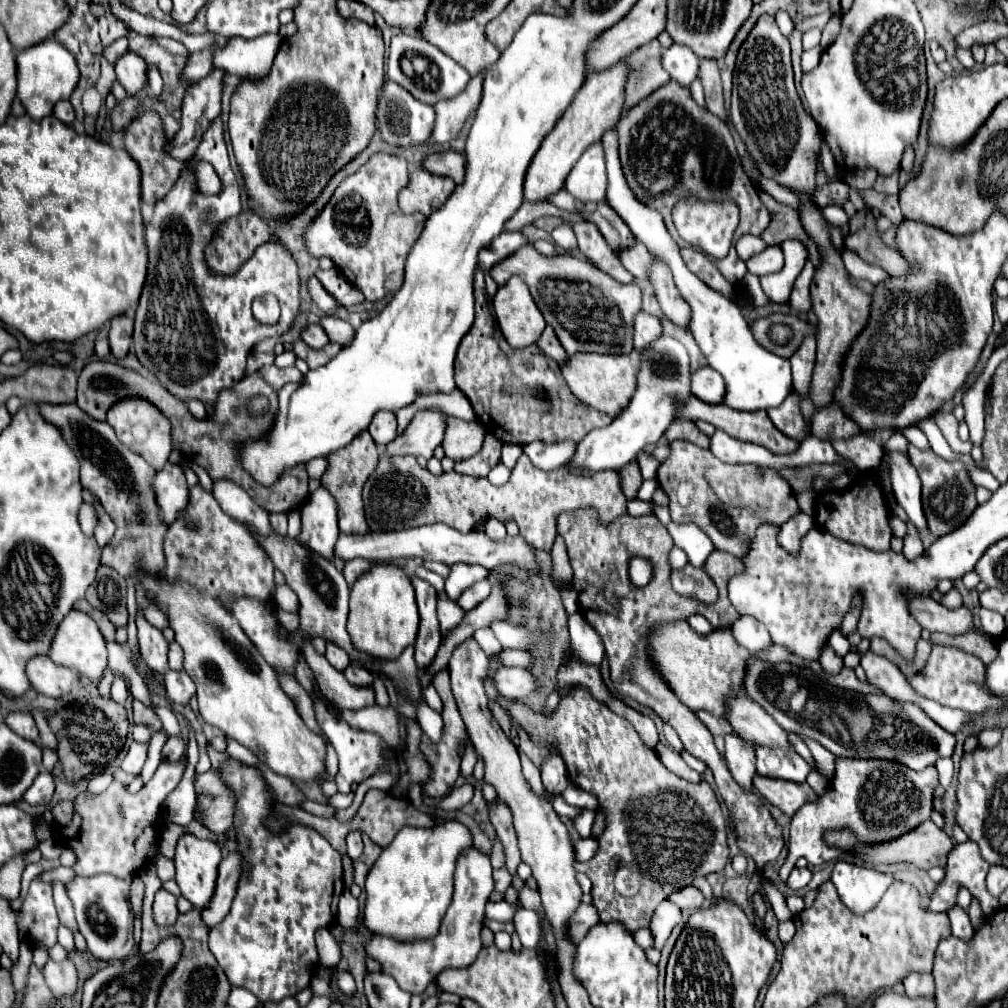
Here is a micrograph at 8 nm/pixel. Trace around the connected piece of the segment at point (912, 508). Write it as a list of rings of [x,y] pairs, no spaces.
[[[888,452],[886,464],[888,464],[888,474],[890,474],[892,492],[894,492],[896,502],[904,508],[910,522],[918,530],[926,530],[926,518],[922,510],[922,500],[920,500],[922,496],[920,478],[918,478],[916,468],[910,464],[904,452]]]

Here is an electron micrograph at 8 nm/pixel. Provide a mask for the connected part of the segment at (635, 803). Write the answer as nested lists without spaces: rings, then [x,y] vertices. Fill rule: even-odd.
[[[575,685],[570,695],[563,698],[560,702],[560,706],[558,706],[558,710],[556,710],[550,718],[544,718],[542,714],[534,714],[532,710],[528,710],[528,708],[526,708],[526,706],[522,706],[522,704],[512,704],[512,716],[514,716],[514,718],[522,724],[522,728],[524,728],[524,730],[528,730],[528,732],[532,734],[532,738],[534,738],[534,740],[538,740],[540,744],[546,744],[546,742],[556,742],[556,744],[558,744],[558,748],[560,748],[560,756],[564,758],[566,768],[568,768],[570,782],[572,782],[574,786],[578,786],[578,788],[582,788],[582,790],[586,790],[586,792],[594,794],[594,796],[596,796],[596,800],[598,800],[598,808],[602,808],[602,810],[604,810],[606,826],[604,826],[604,832],[596,838],[596,840],[598,840],[598,850],[596,850],[594,858],[590,858],[588,862],[576,862],[576,864],[574,864],[576,872],[584,872],[584,874],[592,880],[592,892],[590,892],[590,894],[592,894],[592,904],[594,904],[594,908],[598,910],[600,922],[612,922],[612,920],[618,920],[618,922],[622,922],[622,924],[626,926],[626,930],[628,930],[628,932],[632,932],[632,934],[634,934],[638,928],[646,928],[646,926],[650,926],[650,918],[652,918],[652,914],[654,914],[656,906],[658,906],[662,900],[666,900],[666,898],[668,898],[668,894],[672,894],[674,890],[680,890],[680,888],[684,888],[684,886],[690,886],[690,884],[692,884],[692,880],[694,880],[696,876],[706,876],[706,874],[710,874],[710,872],[720,872],[720,870],[726,866],[726,862],[728,862],[726,822],[724,822],[724,814],[722,814],[722,810],[720,810],[718,798],[716,798],[714,790],[710,788],[710,784],[708,784],[708,782],[706,782],[706,786],[704,786],[704,782],[700,782],[700,784],[692,784],[692,782],[688,782],[688,780],[684,780],[684,778],[680,778],[680,776],[672,774],[672,772],[670,772],[670,770],[660,762],[658,754],[656,754],[654,750],[650,750],[648,746],[644,746],[644,742],[640,740],[638,732],[634,730],[634,726],[632,726],[626,718],[620,718],[618,714],[614,714],[608,706],[600,704],[600,702],[590,694],[590,690],[587,690],[580,685]],[[618,868],[628,868],[628,870],[638,878],[640,888],[638,888],[636,896],[622,896],[622,894],[616,890],[614,876],[616,876],[616,870],[618,870]]]

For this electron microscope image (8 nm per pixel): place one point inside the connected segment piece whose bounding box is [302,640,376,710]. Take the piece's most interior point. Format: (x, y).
(333, 685)

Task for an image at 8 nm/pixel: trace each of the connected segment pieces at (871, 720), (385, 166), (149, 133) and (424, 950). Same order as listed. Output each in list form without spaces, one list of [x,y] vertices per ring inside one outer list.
[[[752,656],[746,664],[746,678],[742,682],[742,690],[748,698],[758,702],[786,732],[794,732],[802,738],[812,738],[820,742],[826,750],[840,758],[876,758],[876,760],[890,760],[898,762],[910,770],[924,770],[932,766],[936,758],[952,756],[956,738],[942,730],[924,710],[920,710],[912,702],[894,700],[886,694],[862,694],[850,692],[832,686],[820,674],[812,672],[806,666],[796,666],[790,662],[766,662]]]
[[[384,152],[374,154],[356,174],[348,176],[334,192],[328,206],[320,212],[320,216],[314,218],[306,232],[308,250],[314,258],[330,258],[336,268],[342,272],[342,276],[362,290],[364,298],[370,302],[376,302],[384,298],[386,294],[394,294],[402,282],[404,282],[404,264],[406,258],[420,238],[420,232],[424,230],[426,216],[419,212],[406,214],[398,208],[398,192],[408,184],[408,164],[400,156],[390,156]]]
[[[156,112],[142,114],[142,118],[138,118],[138,122],[134,122],[134,126],[130,126],[130,130],[126,130],[124,144],[126,144],[128,154],[138,162],[140,172],[142,172],[142,202],[148,206],[154,206],[160,198],[164,198],[170,192],[170,188],[178,180],[186,162],[178,162],[178,160],[170,158],[168,154],[164,154],[164,150],[162,150],[164,148],[164,128],[162,128],[162,120]]]
[[[478,848],[466,850],[466,854],[458,858],[458,866],[454,874],[454,898],[440,924],[438,934],[426,940],[414,940],[414,942],[400,942],[390,936],[372,934],[370,940],[364,942],[366,954],[378,960],[382,966],[382,974],[390,974],[402,990],[410,994],[422,994],[426,986],[434,982],[434,978],[442,970],[464,968],[476,960],[482,948],[480,930],[484,920],[484,906],[492,890],[494,890],[494,882],[492,882],[490,858],[484,856]]]

